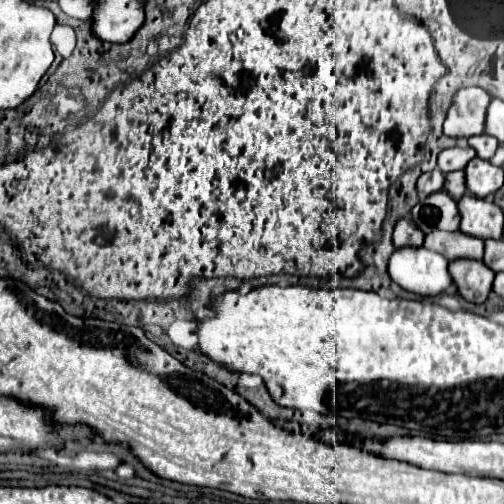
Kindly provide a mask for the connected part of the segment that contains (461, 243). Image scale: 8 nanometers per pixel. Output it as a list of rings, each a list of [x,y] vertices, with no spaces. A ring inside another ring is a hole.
[[[430,232],[424,238],[424,248],[442,254],[446,260],[482,260],[484,242],[474,236],[466,236],[462,232]]]

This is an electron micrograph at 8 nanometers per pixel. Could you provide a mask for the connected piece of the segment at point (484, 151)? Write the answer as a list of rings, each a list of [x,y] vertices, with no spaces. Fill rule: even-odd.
[[[488,134],[472,136],[468,138],[468,144],[476,150],[476,156],[482,160],[490,160],[498,148],[498,140],[494,140],[494,136],[488,136]]]

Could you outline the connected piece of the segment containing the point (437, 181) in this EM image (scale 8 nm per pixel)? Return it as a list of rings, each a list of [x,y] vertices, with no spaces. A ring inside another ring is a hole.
[[[436,168],[436,170],[426,172],[426,174],[422,174],[422,176],[418,178],[416,190],[418,190],[420,194],[424,194],[424,196],[430,196],[430,194],[442,190],[442,184],[444,184],[444,174]]]

